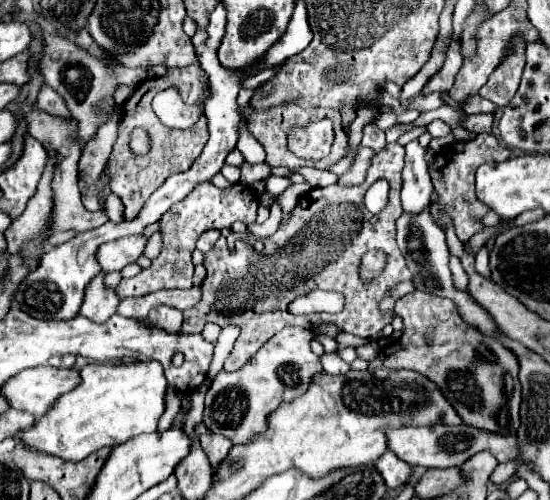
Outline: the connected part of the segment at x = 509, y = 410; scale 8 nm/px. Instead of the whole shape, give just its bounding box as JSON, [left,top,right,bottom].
[380,291,522,435]

